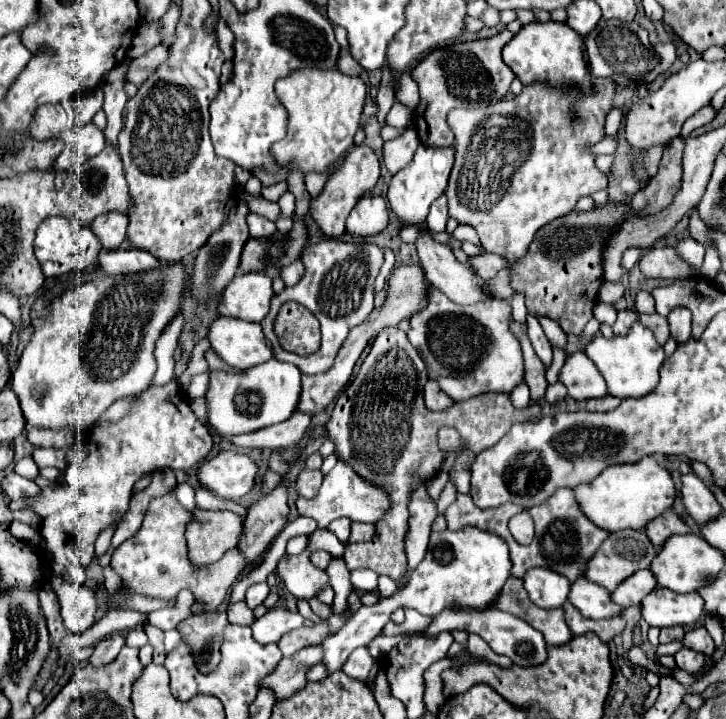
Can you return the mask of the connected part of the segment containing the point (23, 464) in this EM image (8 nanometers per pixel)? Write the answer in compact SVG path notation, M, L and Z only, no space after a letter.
M21 458L17 464L15 464L15 472L27 480L35 480L37 474L39 474L39 468L37 464L31 460L31 458Z

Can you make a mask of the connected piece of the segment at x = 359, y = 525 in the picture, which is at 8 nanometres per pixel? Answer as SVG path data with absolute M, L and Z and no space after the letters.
M353 522L351 524L351 534L349 534L349 540L347 544L353 544L353 542L365 542L365 540L371 540L373 536L373 524L363 524L363 522Z

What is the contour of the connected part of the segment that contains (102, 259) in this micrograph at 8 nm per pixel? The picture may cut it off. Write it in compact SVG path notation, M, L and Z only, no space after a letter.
M101 248L99 252L99 268L105 274L129 274L129 272L143 272L159 266L159 260L153 258L149 252L139 248L121 248L121 250L107 250Z

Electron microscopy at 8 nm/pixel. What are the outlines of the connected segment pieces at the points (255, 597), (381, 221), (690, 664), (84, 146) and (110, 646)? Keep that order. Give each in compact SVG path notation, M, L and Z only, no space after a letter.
M263 582L263 584L253 584L253 586L247 590L245 604L247 604L249 608L255 608L255 606L259 606L259 604L267 598L267 594L269 593L270 588L267 582Z
M365 194L347 216L347 230L355 236L371 236L385 228L387 218L387 202L379 196Z
M681 648L673 658L675 658L675 664L681 670L687 670L691 674L699 672L705 666L705 656L701 652L695 652L695 650L689 650L689 648Z
M85 124L85 126L73 126L73 130L77 132L77 146L69 146L73 148L77 154L81 156L97 156L103 150L103 132L99 132L99 128L95 124Z
M115 632L115 634L107 636L105 640L101 640L97 644L93 654L89 656L89 664L91 666L103 666L103 664L113 662L123 646L125 646L125 636L121 632Z

